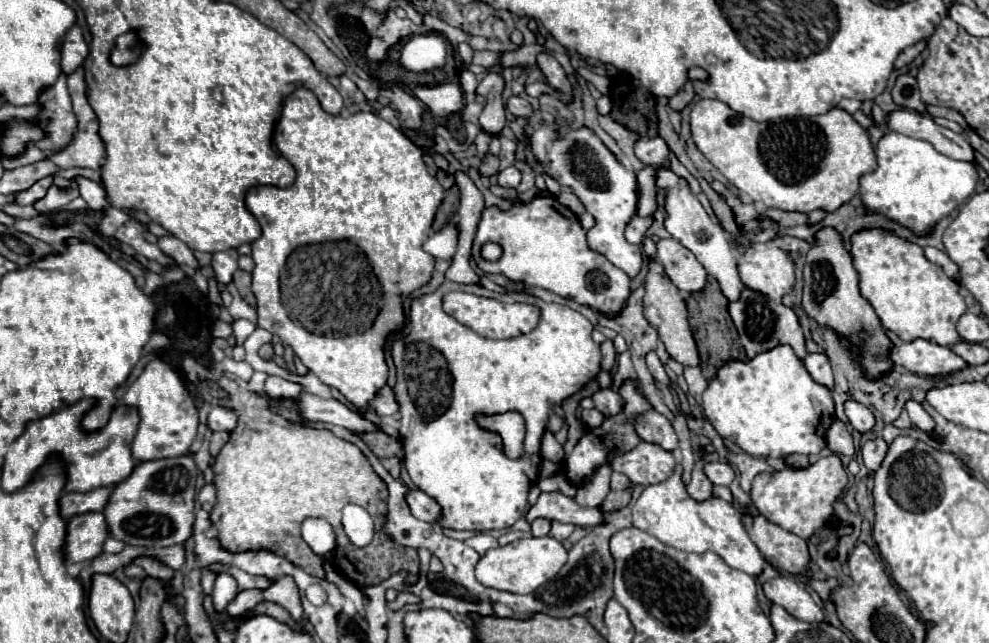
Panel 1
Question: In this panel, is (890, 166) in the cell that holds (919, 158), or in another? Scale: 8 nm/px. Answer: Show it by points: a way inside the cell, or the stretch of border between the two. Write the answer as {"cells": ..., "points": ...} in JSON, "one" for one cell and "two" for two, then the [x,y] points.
{"cells":"one","points":[[900,167]]}

